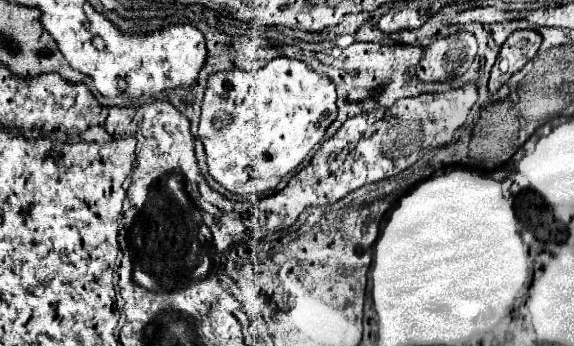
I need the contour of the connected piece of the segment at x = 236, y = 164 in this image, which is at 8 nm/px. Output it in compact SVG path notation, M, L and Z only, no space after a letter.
M276 57L258 71L234 69L210 75L202 103L198 137L202 139L206 149L210 175L230 193L254 195L274 189L284 175L296 169L306 159L306 155L322 141L336 115L336 87L326 75L312 71L306 63L298 59Z

